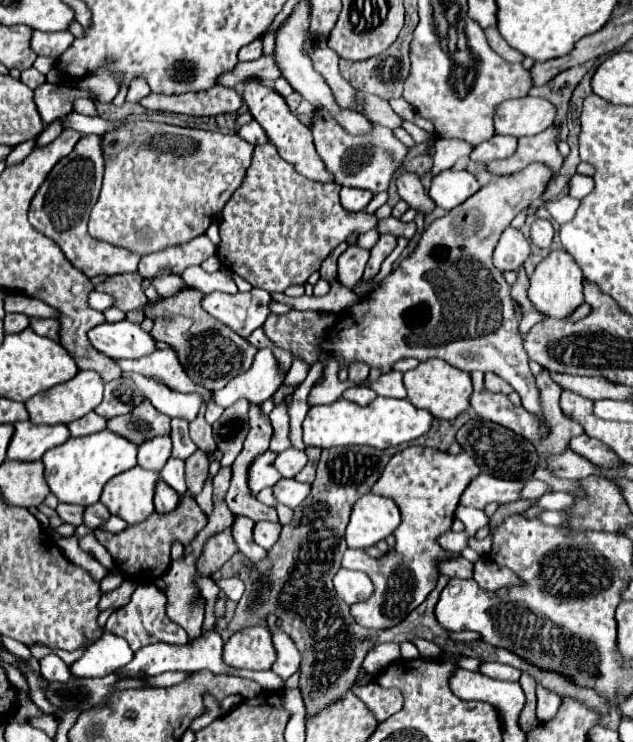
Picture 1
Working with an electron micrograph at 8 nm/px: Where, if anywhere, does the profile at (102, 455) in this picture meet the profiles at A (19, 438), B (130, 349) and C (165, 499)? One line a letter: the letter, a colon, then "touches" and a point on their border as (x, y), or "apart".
A: touches (53, 447)
B: apart
C: apart

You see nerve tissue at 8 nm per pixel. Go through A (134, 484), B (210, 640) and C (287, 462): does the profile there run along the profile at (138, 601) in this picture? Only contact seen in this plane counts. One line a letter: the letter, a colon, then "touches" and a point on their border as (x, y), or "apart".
A: apart
B: touches (163, 641)
C: apart

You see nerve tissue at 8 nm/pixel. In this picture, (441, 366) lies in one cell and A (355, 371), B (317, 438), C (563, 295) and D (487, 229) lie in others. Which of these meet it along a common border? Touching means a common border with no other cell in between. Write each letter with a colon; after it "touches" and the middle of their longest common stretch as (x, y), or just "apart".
A: apart
B: touches (420, 407)
C: apart
D: touches (447, 362)

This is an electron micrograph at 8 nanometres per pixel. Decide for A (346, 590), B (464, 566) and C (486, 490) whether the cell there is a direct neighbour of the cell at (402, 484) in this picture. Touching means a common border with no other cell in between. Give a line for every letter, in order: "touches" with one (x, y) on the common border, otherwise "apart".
A: touches (369, 580)
B: touches (446, 560)
C: touches (467, 486)

